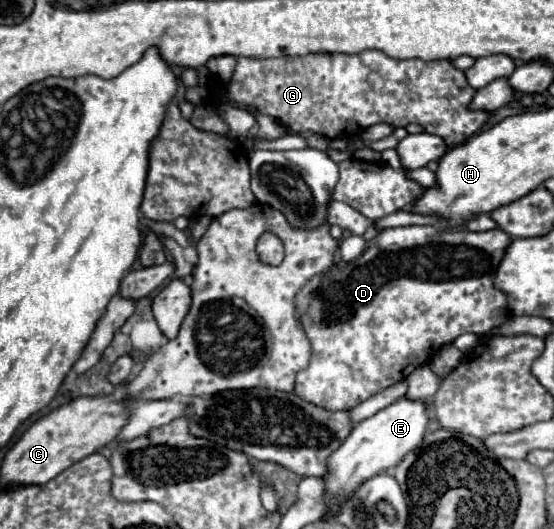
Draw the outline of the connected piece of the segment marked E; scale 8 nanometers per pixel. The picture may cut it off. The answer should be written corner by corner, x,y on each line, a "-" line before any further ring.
399,397
379,413
363,419
355,425
351,435
345,439
345,443
331,455
327,461
329,475
325,479
325,493
329,493
329,507
335,511
337,505
355,491
363,479
369,479
371,475
383,473
389,467
397,465
407,451
413,451
423,441
423,435
427,431
429,415
427,415
427,401
425,399
409,399

